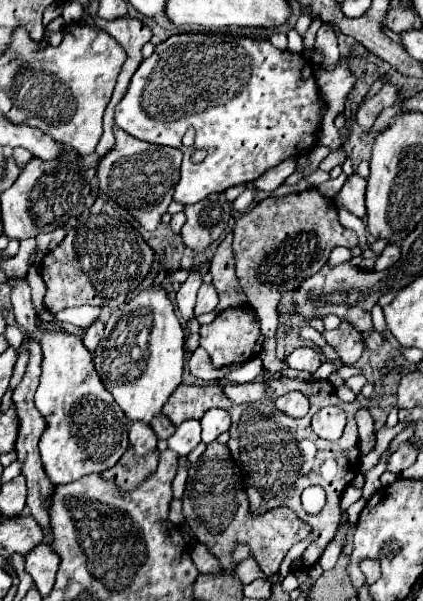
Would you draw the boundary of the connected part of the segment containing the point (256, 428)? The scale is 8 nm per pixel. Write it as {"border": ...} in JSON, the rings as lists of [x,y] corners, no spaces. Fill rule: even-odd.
{"border":[[[281,377],[281,379],[275,379],[275,381],[267,381],[267,385],[271,385],[271,391],[277,397],[289,393],[293,389],[301,391],[311,403],[309,413],[303,419],[293,419],[293,417],[281,415],[275,409],[273,401],[257,401],[257,403],[251,403],[251,405],[235,405],[235,403],[229,403],[227,395],[217,385],[207,385],[207,387],[179,385],[175,389],[175,393],[171,393],[167,403],[163,405],[163,413],[167,415],[167,419],[175,427],[181,425],[187,419],[195,419],[197,409],[201,411],[201,413],[197,413],[197,419],[211,407],[223,407],[225,411],[231,413],[233,425],[231,425],[231,439],[229,439],[227,447],[231,449],[235,463],[239,465],[239,469],[245,475],[245,489],[247,489],[247,497],[251,501],[253,513],[265,513],[265,511],[275,509],[279,505],[287,505],[297,513],[297,517],[301,521],[309,523],[313,527],[313,533],[315,533],[315,543],[313,543],[313,553],[305,553],[305,567],[311,567],[323,555],[323,549],[327,547],[327,543],[335,537],[335,531],[337,531],[339,521],[341,521],[339,497],[341,497],[343,489],[359,473],[361,453],[359,453],[359,441],[357,441],[357,423],[353,421],[353,415],[359,409],[359,403],[357,401],[347,403],[347,405],[341,403],[329,381],[303,383],[303,381],[297,381],[297,379]],[[327,405],[337,405],[347,415],[343,437],[339,441],[319,439],[311,431],[311,417]],[[311,485],[323,487],[325,495],[327,495],[325,507],[315,515],[305,513],[305,509],[301,505],[301,493],[303,493],[305,487],[311,487]]]}

